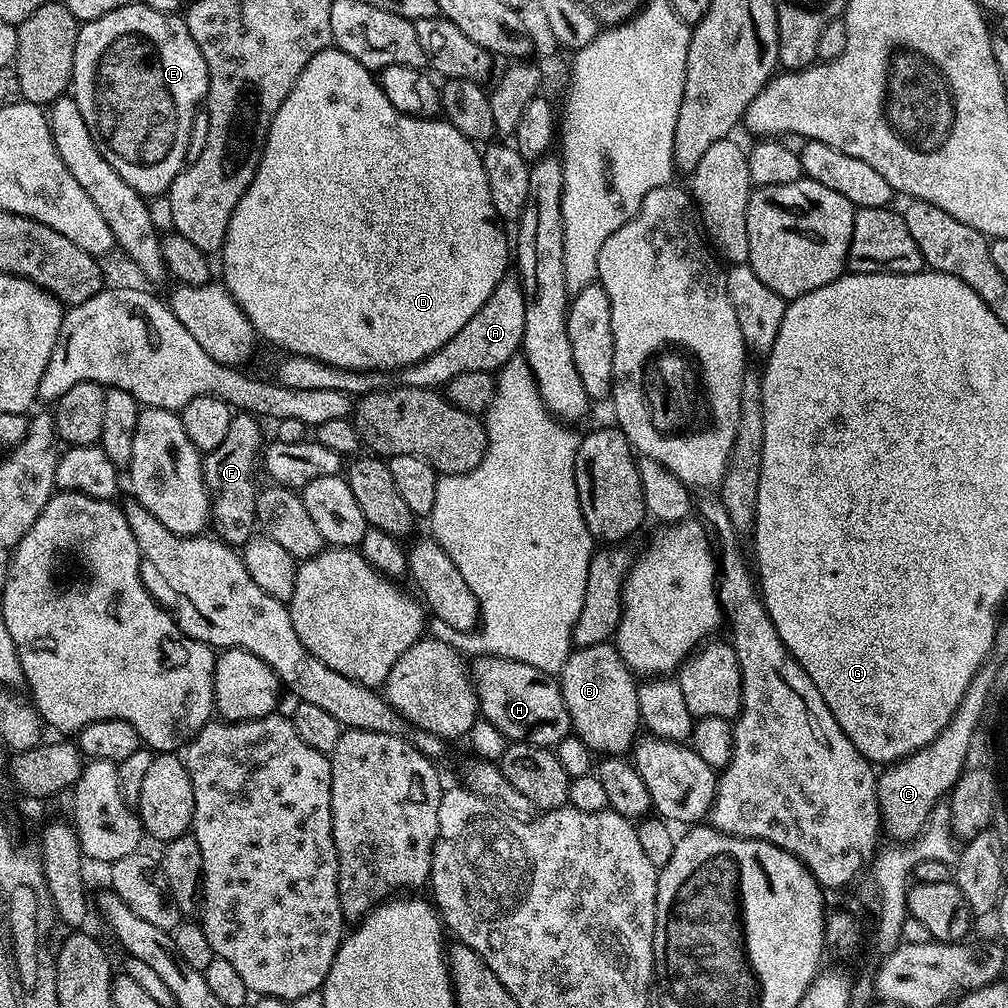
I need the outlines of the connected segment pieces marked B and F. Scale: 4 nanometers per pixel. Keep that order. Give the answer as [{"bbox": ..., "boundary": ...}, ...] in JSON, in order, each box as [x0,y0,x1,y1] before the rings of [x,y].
[{"bbox":[558,643,642,757],"boundary":[[[611,643],[577,647],[558,673],[562,698],[572,719],[572,732],[601,757],[624,756],[635,745],[642,721],[638,710],[638,680]]]},{"bbox":[203,411,262,546],"boundary":[[[237,411],[230,422],[230,434],[203,457],[204,484],[210,497],[210,524],[215,535],[225,544],[242,546],[257,531],[256,497],[258,483],[258,457],[262,452],[260,424],[251,412]]]}]

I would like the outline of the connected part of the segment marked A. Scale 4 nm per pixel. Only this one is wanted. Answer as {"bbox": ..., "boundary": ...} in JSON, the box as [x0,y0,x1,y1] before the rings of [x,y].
{"bbox":[399,274,527,390],"boundary":[[[512,274],[504,276],[502,282],[498,282],[494,294],[490,294],[490,298],[482,304],[478,314],[474,314],[474,318],[470,318],[470,322],[466,322],[466,326],[462,326],[462,330],[458,330],[450,342],[446,342],[446,346],[416,364],[399,369],[399,383],[406,388],[440,390],[458,374],[499,373],[504,364],[517,359],[521,351],[526,330],[526,306],[527,298],[521,281]]]}

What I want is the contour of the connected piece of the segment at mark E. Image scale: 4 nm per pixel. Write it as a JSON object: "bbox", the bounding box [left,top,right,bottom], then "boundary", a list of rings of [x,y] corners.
{"bbox":[70,2,208,198],"boundary":[[[130,2],[118,10],[110,10],[102,14],[102,18],[85,20],[78,27],[78,38],[74,46],[74,71],[72,72],[72,83],[70,95],[78,102],[78,110],[82,110],[82,118],[86,126],[90,126],[90,134],[94,142],[98,142],[98,150],[102,150],[102,158],[134,186],[134,190],[145,198],[155,198],[165,195],[168,187],[174,182],[180,169],[185,167],[186,150],[190,142],[192,123],[198,113],[198,109],[205,103],[208,94],[208,67],[206,58],[202,58],[202,50],[198,50],[198,42],[190,38],[188,21],[183,15],[158,14],[158,10],[150,10],[142,2]]]}

